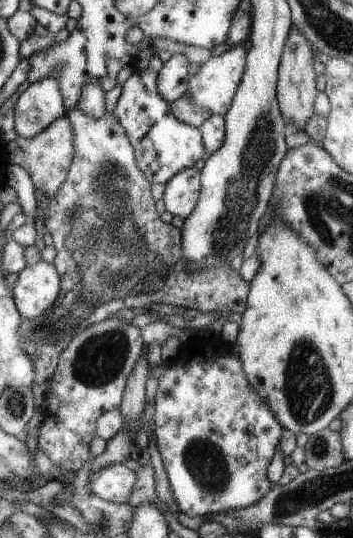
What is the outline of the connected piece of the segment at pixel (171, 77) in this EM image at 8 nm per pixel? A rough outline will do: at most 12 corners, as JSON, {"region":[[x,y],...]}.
{"region":[[175,53],[157,73],[169,105],[187,92],[185,55]]}

